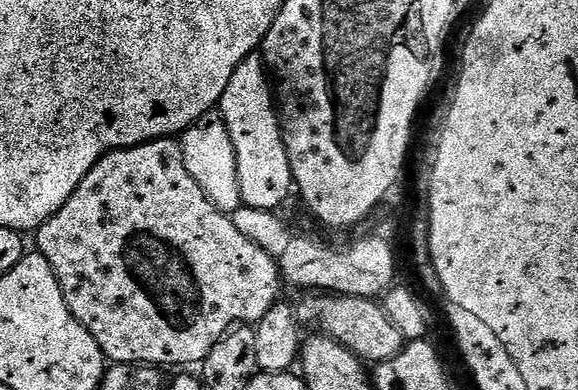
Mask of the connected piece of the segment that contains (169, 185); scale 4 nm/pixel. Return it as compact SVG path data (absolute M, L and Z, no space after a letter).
M159 139L149 141L136 147L127 149L114 149L106 153L94 164L92 171L84 175L80 187L72 191L68 203L56 211L47 221L36 230L38 237L37 252L52 267L56 279L60 283L60 291L64 295L64 303L68 303L68 311L96 339L102 356L107 362L115 365L149 365L151 367L163 367L162 365L194 365L201 366L206 356L212 351L212 347L225 337L235 327L250 327L276 304L279 304L278 285L280 286L280 270L278 262L268 251L256 247L254 241L249 241L240 231L236 231L233 220L227 214L221 213L216 206L204 195L200 183L192 179L186 170L181 144L174 139Z

